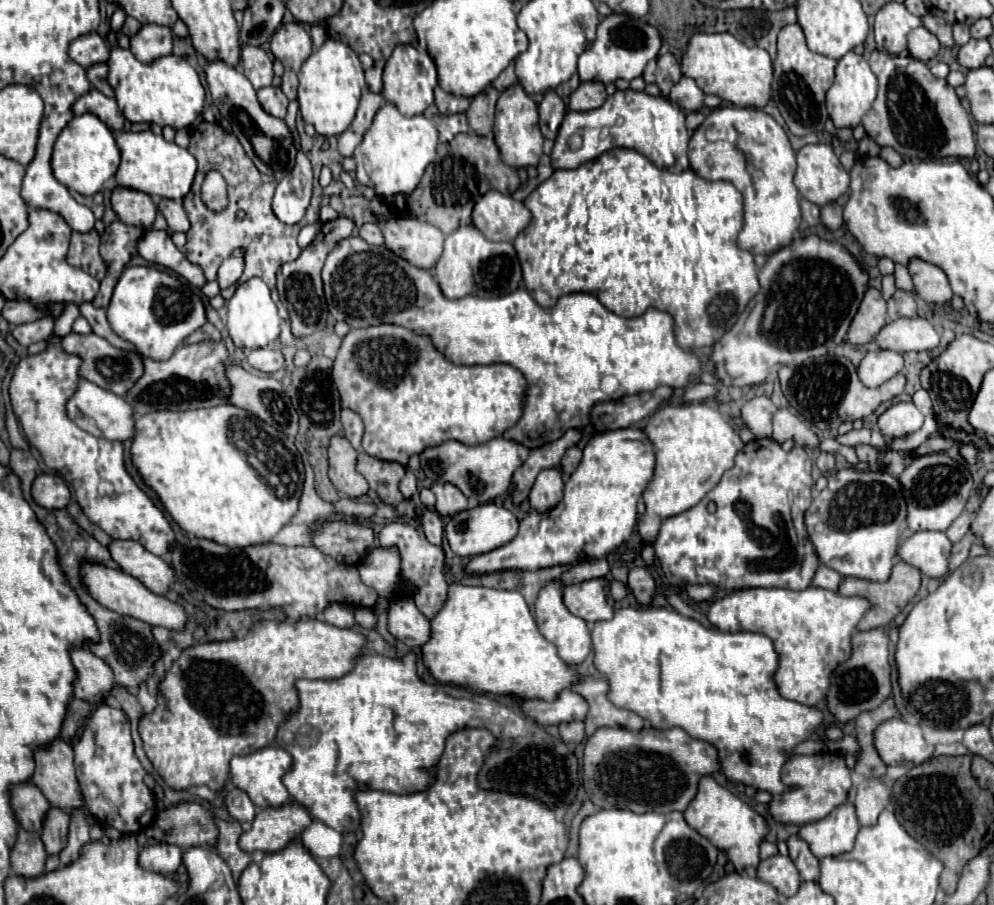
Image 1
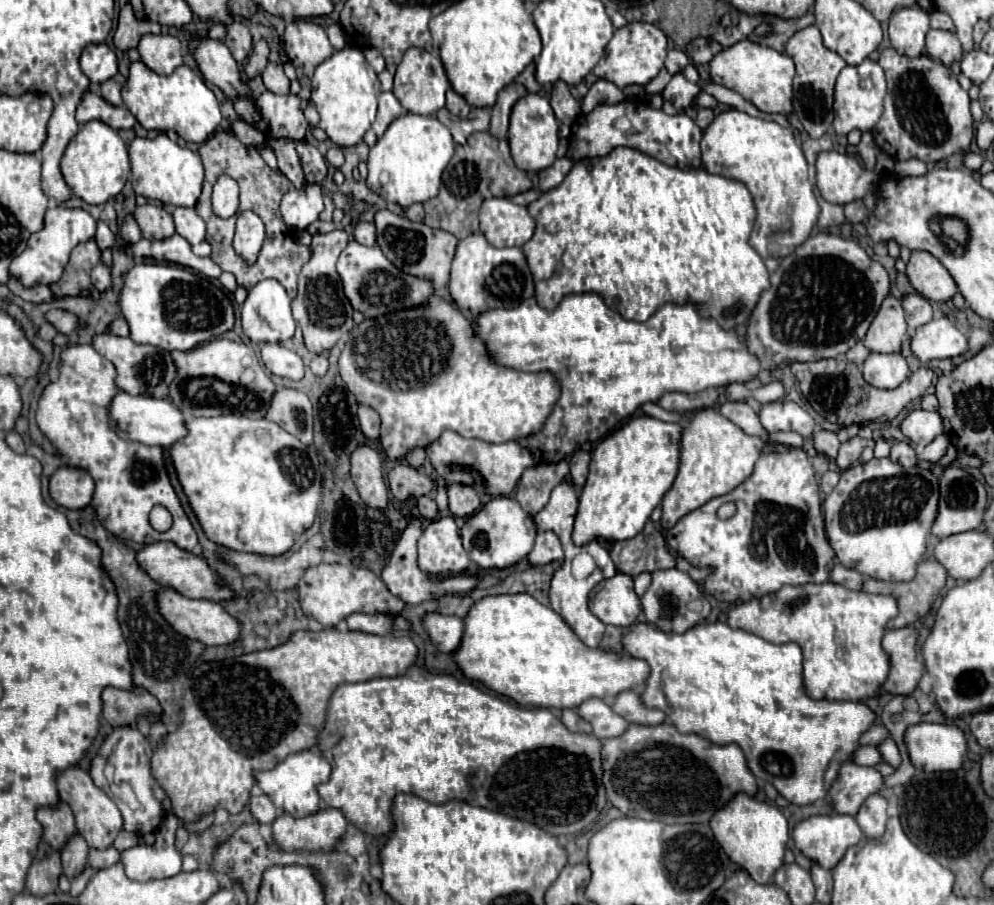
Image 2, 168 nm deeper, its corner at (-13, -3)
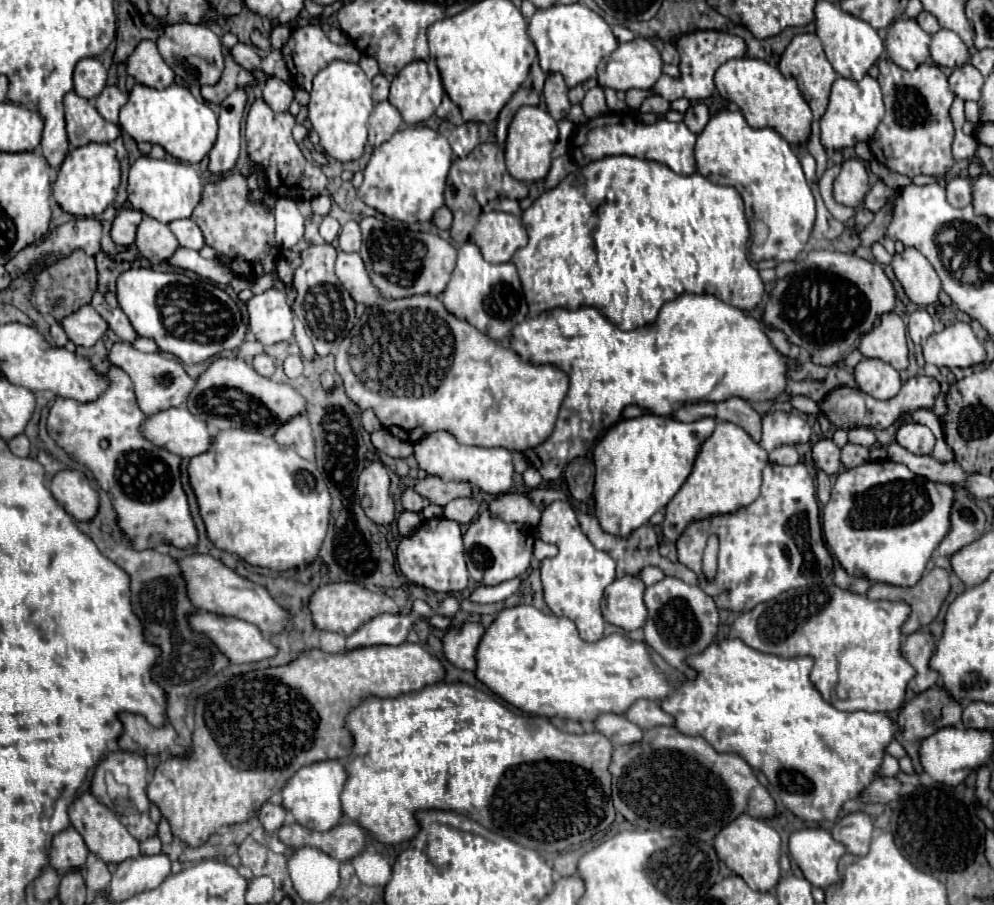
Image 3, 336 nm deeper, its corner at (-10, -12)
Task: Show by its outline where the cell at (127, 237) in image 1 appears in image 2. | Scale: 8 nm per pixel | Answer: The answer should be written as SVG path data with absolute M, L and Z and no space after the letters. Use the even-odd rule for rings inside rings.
M127 215L127 217L125 217L119 233L121 233L121 237L123 237L125 241L139 241L139 239L141 239L141 229L137 227L137 221L135 221L133 215Z

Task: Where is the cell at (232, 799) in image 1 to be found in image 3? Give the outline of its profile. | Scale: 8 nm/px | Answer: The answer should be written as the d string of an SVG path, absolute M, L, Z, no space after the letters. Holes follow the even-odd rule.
M266 802L258 812L258 820L266 832L276 832L284 824L284 818L286 818L286 810L280 804L272 804L272 802Z

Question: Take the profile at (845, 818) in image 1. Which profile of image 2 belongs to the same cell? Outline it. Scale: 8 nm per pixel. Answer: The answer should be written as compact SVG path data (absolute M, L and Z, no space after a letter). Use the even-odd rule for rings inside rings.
M815 815L803 819L793 829L795 847L813 863L833 869L845 855L847 847L863 837L855 819L833 819L833 815Z

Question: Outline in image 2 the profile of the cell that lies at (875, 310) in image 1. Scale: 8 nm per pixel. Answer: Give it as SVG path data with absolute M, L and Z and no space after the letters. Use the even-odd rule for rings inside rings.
M889 295L879 313L875 315L863 343L877 353L899 353L903 341L907 341L907 323L901 301Z

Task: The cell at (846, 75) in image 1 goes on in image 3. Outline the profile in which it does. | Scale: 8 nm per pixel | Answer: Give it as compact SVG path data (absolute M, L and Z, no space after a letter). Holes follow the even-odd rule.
M868 74L860 82L848 78L836 78L836 82L832 84L828 110L820 120L824 148L842 150L842 148L852 148L856 142L868 142L882 120L882 112L884 104L878 80L874 80Z

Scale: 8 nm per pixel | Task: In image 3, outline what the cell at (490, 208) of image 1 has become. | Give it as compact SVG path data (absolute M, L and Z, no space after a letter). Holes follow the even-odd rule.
M482 212L472 232L472 242L480 248L484 260L494 264L508 262L526 242L526 228L520 216L508 212Z

